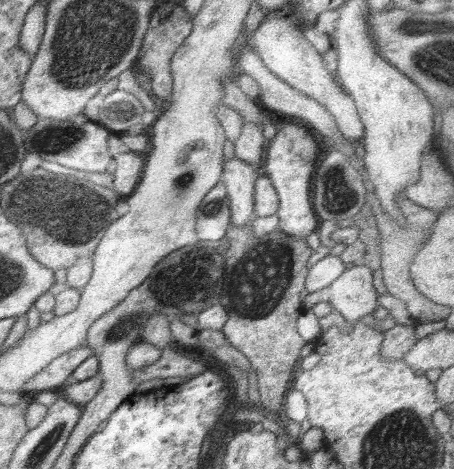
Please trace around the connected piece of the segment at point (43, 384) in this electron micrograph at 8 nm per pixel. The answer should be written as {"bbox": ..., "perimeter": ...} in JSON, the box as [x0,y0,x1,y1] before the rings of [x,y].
{"bbox":[23,347,95,391],"perimeter":[[[77,347],[69,353],[63,353],[55,357],[45,369],[35,373],[29,381],[23,383],[23,391],[47,391],[47,389],[57,389],[63,387],[67,377],[87,359],[93,357],[95,353],[89,347]]]}

